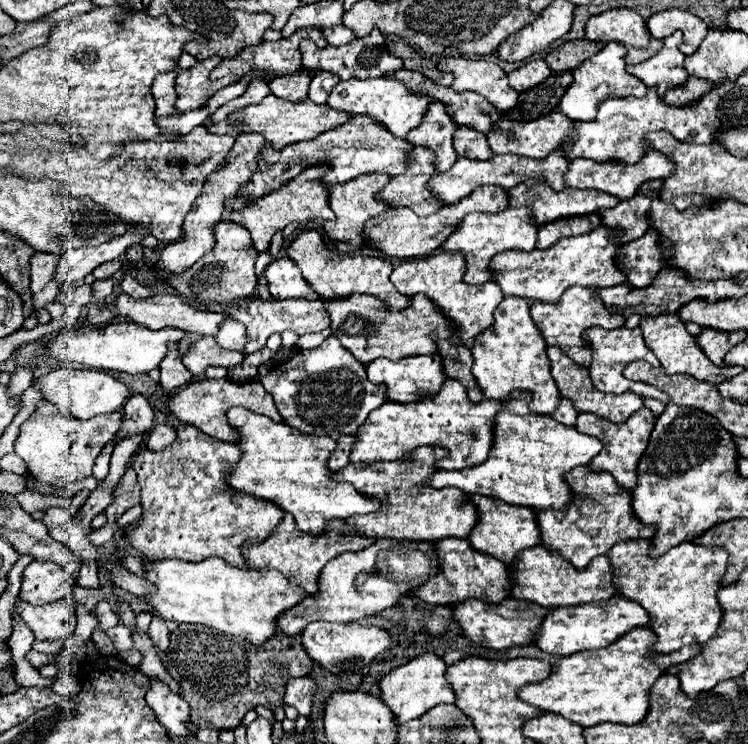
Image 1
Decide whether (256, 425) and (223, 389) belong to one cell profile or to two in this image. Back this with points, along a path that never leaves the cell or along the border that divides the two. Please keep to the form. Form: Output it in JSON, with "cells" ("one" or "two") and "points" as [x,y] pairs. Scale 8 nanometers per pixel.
{"cells":"two","points":[[229,425],[226,419],[227,410],[233,406],[240,405],[255,414],[262,414],[276,422]]}

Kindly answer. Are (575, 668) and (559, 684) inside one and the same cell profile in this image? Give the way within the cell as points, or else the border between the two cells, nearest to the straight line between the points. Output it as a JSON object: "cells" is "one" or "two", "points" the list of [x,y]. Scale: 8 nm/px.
{"cells":"one","points":[[565,680]]}

